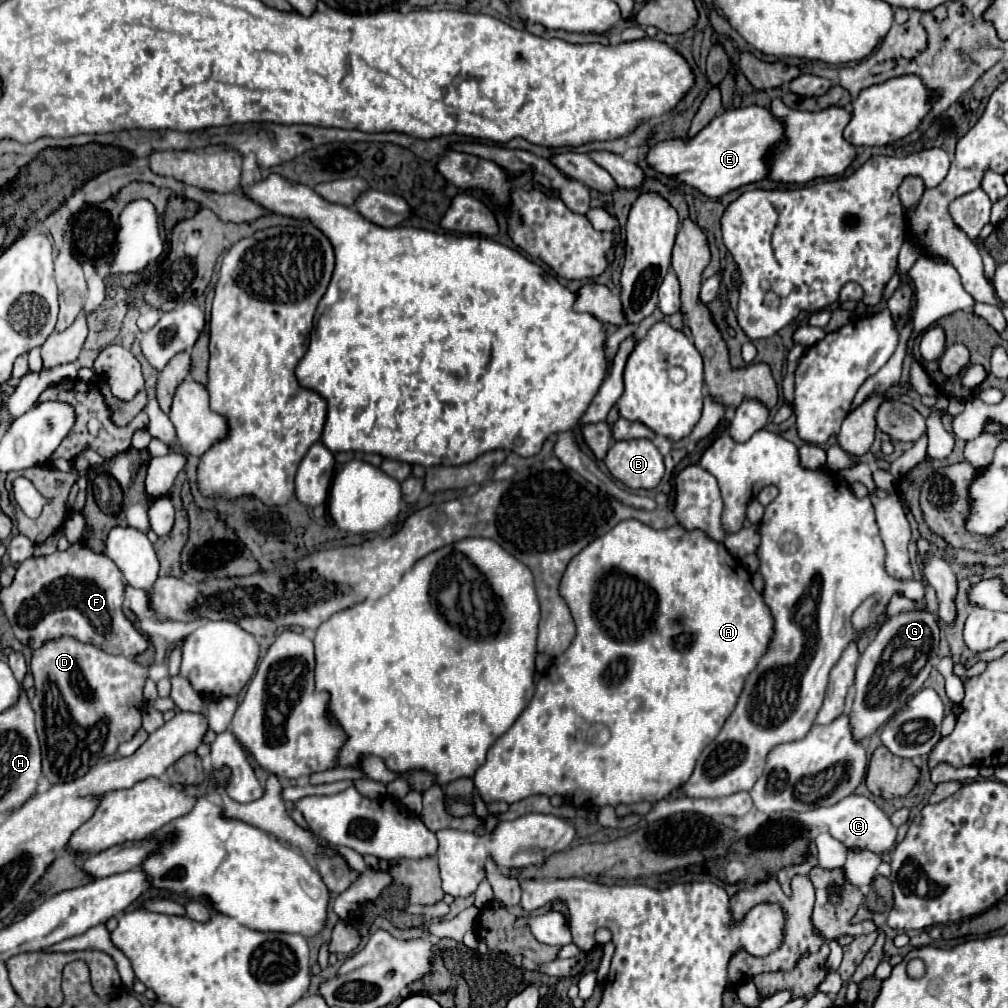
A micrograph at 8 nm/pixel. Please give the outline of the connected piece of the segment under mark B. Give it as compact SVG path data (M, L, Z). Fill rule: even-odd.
M648 438L614 442L604 464L616 480L634 490L652 490L664 476L662 456Z

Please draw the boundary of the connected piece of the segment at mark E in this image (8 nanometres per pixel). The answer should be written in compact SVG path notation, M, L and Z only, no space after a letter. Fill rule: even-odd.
M748 106L732 108L718 114L702 132L690 140L668 140L654 146L648 154L648 164L658 172L676 176L682 184L688 184L710 198L718 198L734 188L760 182L770 174L770 152L782 142L786 126L768 108Z

